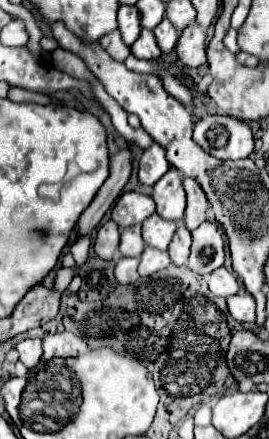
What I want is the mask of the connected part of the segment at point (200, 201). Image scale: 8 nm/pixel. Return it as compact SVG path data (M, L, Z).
M183 178L183 188L187 192L187 210L185 210L185 226L189 230L195 230L203 220L207 220L207 208L209 202L205 198L205 192L201 190L201 186L191 180L191 178Z

